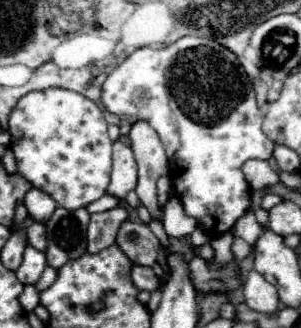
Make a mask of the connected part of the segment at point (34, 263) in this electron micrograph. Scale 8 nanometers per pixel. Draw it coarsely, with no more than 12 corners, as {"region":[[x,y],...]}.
{"region":[[33,246],[25,248],[17,268],[21,284],[37,284],[47,256]]}

